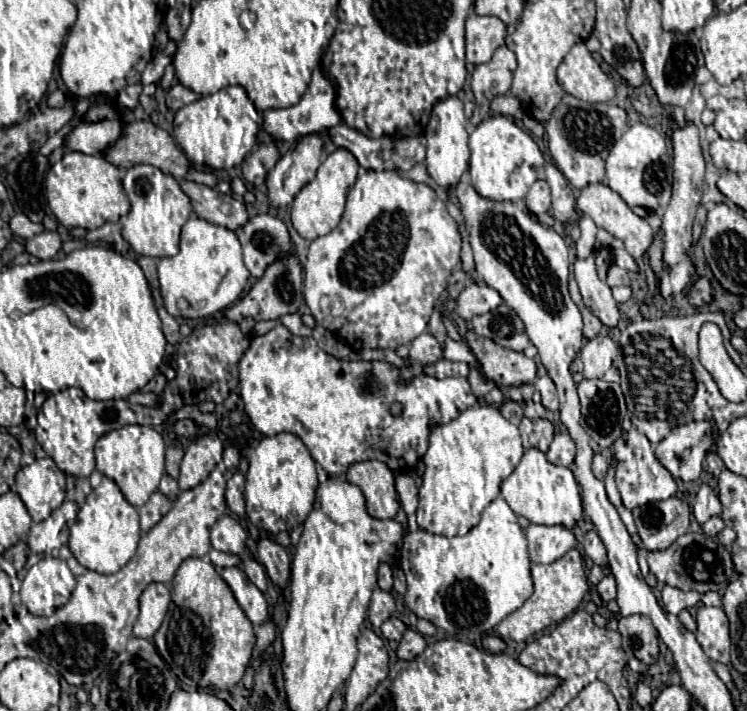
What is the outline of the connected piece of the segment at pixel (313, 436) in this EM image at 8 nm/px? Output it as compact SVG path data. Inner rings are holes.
M274 327L272 331L268 331L266 335L262 337L254 337L252 343L250 343L250 349L246 351L246 355L242 357L240 365L238 365L238 371L240 371L240 395L244 399L244 409L252 421L252 425L264 433L264 435L278 435L282 431L288 431L288 433L294 433L298 435L304 445L308 447L310 455L314 457L316 463L322 465L322 469L330 475L330 477L344 477L346 475L346 469L352 465L352 463L360 463L360 461L368 461L368 459L376 459L376 461L382 461L386 463L394 475L400 475L400 473L410 473L418 461L424 457L426 449L428 449L428 435L430 435L430 425L442 425L442 423L450 423L452 419L456 419L462 411L466 411L468 407L472 407L478 399L472 395L472 389L470 389L470 383L466 377L448 377L448 379L436 379L436 377L428 377L426 373L422 373L422 369L430 363L436 363L438 359L442 359L442 345L440 341L432 335L432 333L422 333L418 335L412 345L410 345L410 355L408 355L410 363L404 365L404 367L396 367L396 365L390 365L390 363L384 363L384 361L342 361L342 359L336 359L332 355L328 355L326 351L322 351L318 347L318 343L312 339L312 337L296 337L292 335L286 327ZM394 403L400 403L402 411L398 415L392 415L390 413L390 407Z

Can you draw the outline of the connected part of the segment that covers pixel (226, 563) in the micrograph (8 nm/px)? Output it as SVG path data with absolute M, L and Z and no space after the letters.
M212 549L212 551L208 553L208 557L210 557L210 561L212 561L216 567L232 567L232 565L240 563L240 555L238 555L238 557L236 557L236 555L226 555L226 553L220 553L220 551L216 551L216 549Z

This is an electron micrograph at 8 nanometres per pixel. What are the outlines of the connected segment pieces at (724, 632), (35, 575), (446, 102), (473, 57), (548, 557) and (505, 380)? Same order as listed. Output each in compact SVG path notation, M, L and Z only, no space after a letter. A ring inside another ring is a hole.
M702 605L696 613L696 639L712 661L730 665L730 635L728 619L722 607Z
M42 557L22 581L20 597L32 615L54 615L68 601L76 579L64 559Z
M450 95L446 99L440 99L430 113L430 123L426 127L426 139L428 139L428 153L426 153L426 167L432 179L440 187L454 187L462 173L468 169L470 149L468 149L468 133L466 133L466 117L462 101L456 95Z
M470 13L465 21L466 61L472 65L488 63L492 53L504 45L506 29L506 23L498 17Z
M530 525L526 529L532 563L552 563L576 547L576 537L564 525Z
M472 329L464 333L464 341L482 363L486 379L494 381L498 387L516 387L536 379L536 365L524 353L504 349L492 339L476 335Z

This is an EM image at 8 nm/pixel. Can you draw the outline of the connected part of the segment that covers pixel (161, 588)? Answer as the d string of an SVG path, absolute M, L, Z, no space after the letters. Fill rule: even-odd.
M150 583L144 593L140 595L140 615L134 623L134 637L142 637L142 639L150 639L168 609L170 603L170 591L164 583Z

